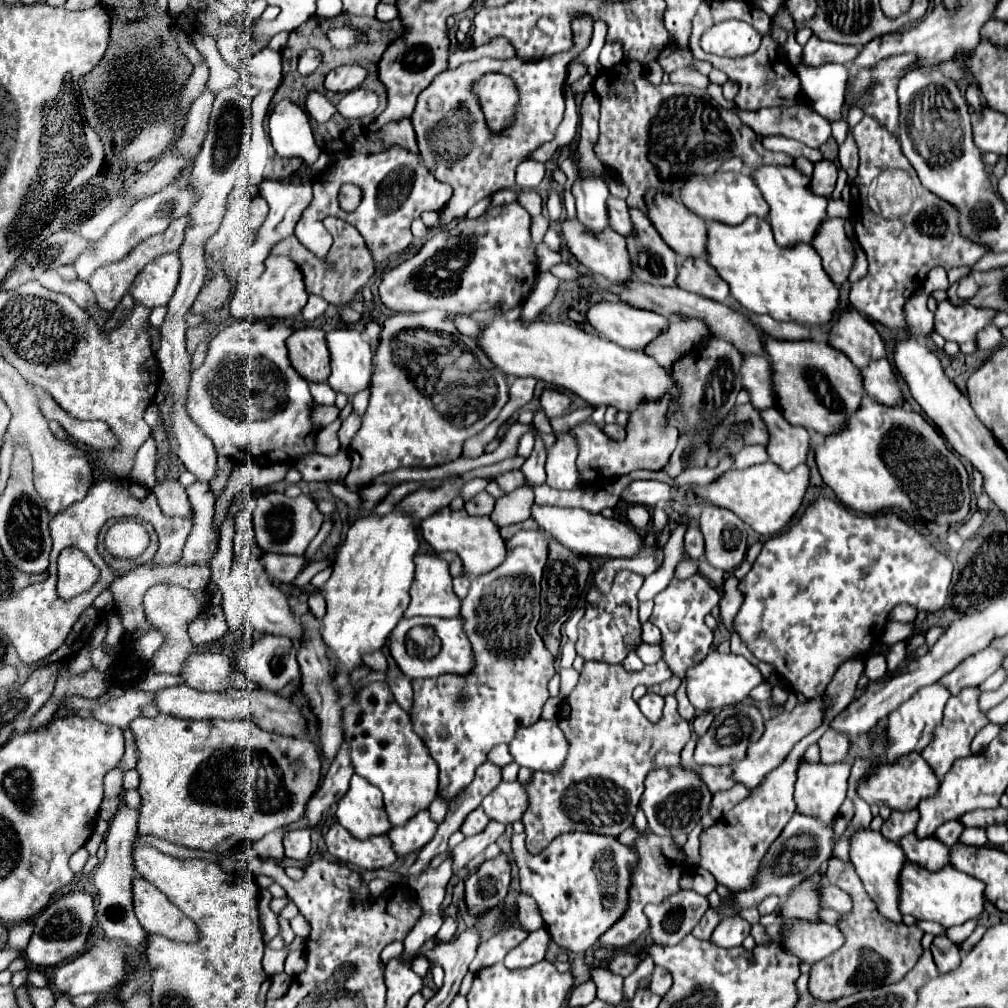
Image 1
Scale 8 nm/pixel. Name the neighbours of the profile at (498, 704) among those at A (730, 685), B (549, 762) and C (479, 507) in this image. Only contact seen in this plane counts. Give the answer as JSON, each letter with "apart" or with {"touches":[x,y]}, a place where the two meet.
{"A":"apart","B":{"touches":[522,727]},"C":"apart"}

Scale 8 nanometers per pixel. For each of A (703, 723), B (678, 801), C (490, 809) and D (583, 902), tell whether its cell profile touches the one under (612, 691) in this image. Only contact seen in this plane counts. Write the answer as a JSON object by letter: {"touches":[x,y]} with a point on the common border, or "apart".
{"A":{"touches":[692,728]},"B":{"touches":[645,777]},"C":{"touches":[528,804]},"D":{"touches":[561,835]}}

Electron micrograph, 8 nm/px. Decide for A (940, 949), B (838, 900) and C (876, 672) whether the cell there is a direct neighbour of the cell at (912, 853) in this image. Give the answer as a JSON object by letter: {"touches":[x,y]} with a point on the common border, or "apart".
{"A":"apart","B":"apart","C":"apart"}

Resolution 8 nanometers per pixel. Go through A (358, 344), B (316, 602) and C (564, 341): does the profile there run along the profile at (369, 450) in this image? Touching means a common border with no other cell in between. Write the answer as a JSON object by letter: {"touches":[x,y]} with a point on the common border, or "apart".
{"A":{"touches":[371,372]},"B":"apart","C":{"touches":[489,359]}}

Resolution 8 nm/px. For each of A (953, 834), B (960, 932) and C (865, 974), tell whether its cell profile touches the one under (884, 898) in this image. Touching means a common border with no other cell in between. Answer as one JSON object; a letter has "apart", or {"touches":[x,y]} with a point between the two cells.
{"A":"apart","B":"apart","C":{"touches":[878,908]}}

